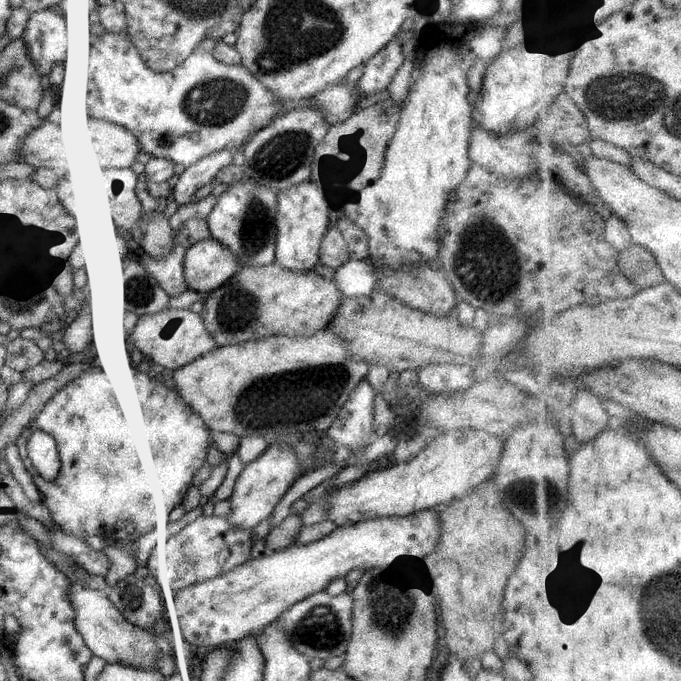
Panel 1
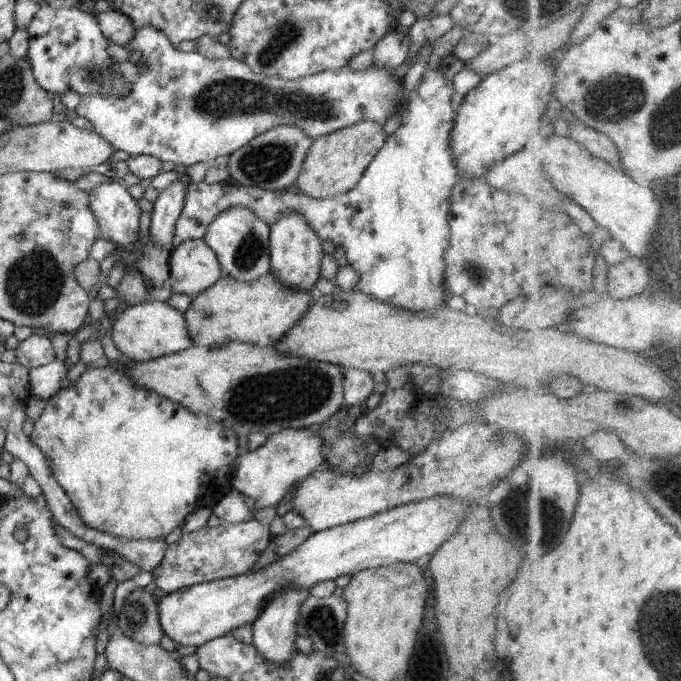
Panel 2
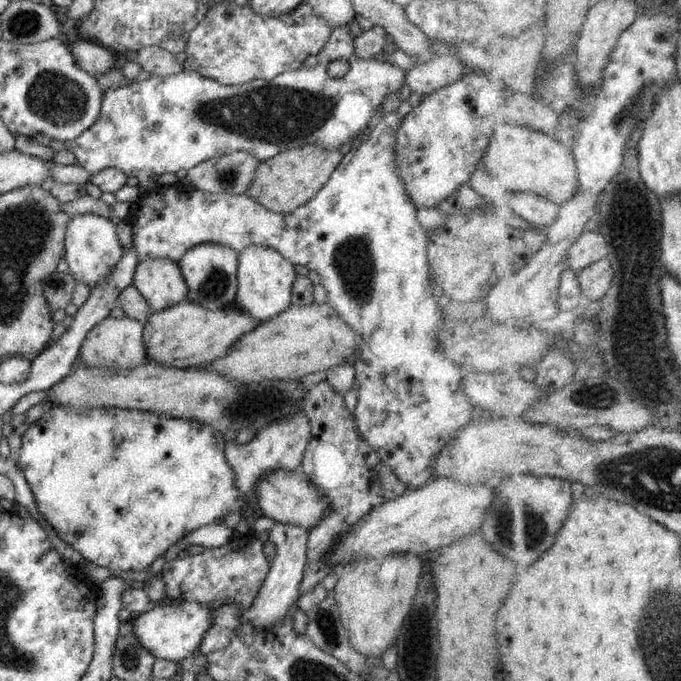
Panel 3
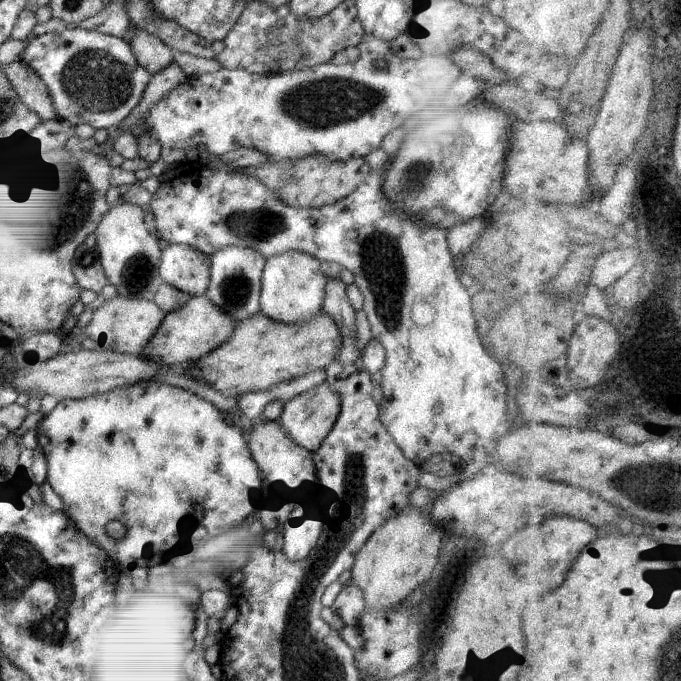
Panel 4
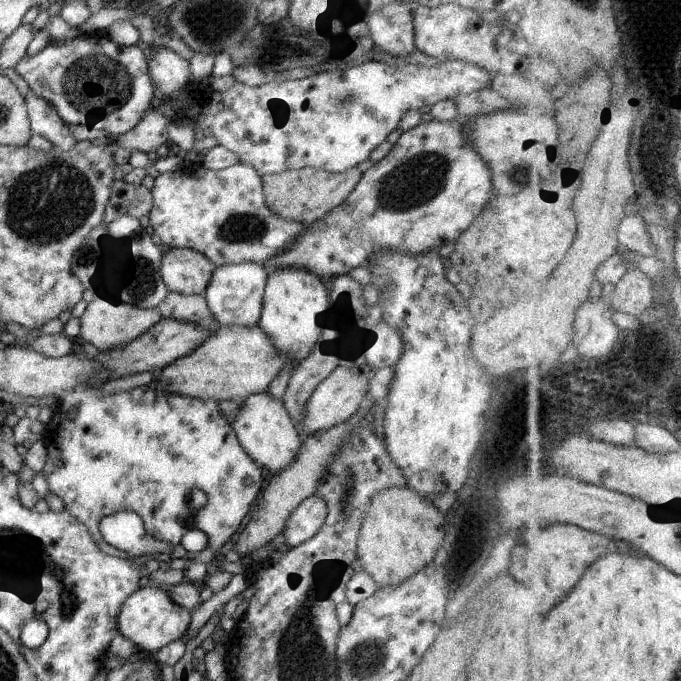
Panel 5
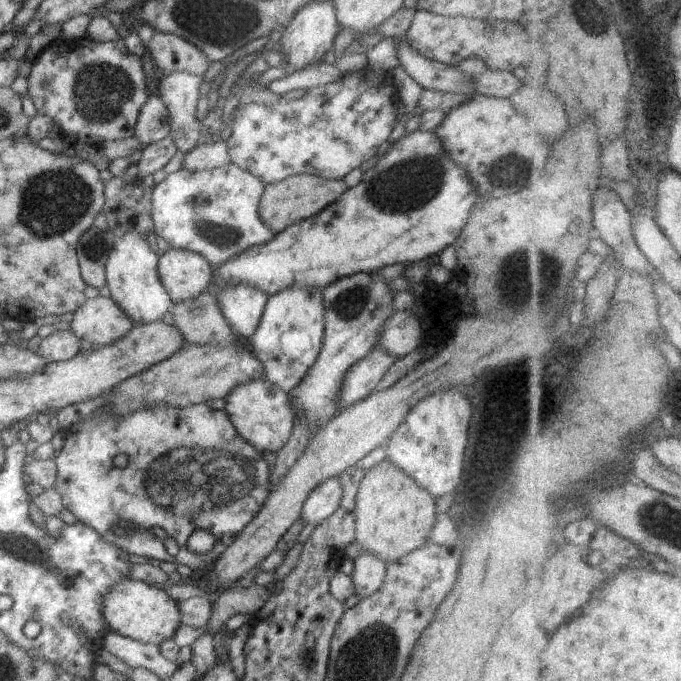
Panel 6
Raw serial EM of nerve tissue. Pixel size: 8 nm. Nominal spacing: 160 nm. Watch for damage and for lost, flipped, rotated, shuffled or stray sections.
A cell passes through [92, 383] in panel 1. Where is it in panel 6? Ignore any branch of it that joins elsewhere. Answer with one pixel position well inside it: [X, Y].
[197, 465]

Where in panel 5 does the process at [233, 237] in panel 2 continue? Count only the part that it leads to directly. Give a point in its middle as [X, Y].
[235, 294]

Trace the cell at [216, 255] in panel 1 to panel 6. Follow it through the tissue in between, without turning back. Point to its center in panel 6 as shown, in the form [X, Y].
[184, 274]

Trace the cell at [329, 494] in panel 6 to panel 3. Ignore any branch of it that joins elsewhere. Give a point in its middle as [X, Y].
[280, 590]

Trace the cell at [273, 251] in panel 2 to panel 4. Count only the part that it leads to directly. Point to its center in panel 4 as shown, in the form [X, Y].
[292, 290]

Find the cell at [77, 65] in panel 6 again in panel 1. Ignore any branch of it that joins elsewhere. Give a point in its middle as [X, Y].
[47, 38]

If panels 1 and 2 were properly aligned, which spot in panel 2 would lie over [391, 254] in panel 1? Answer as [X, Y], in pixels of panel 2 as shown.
[378, 256]

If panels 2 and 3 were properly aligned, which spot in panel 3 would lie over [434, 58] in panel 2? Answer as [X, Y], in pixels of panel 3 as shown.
[394, 61]

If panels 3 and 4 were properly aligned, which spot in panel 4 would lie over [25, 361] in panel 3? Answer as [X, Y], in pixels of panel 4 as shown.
[49, 338]

